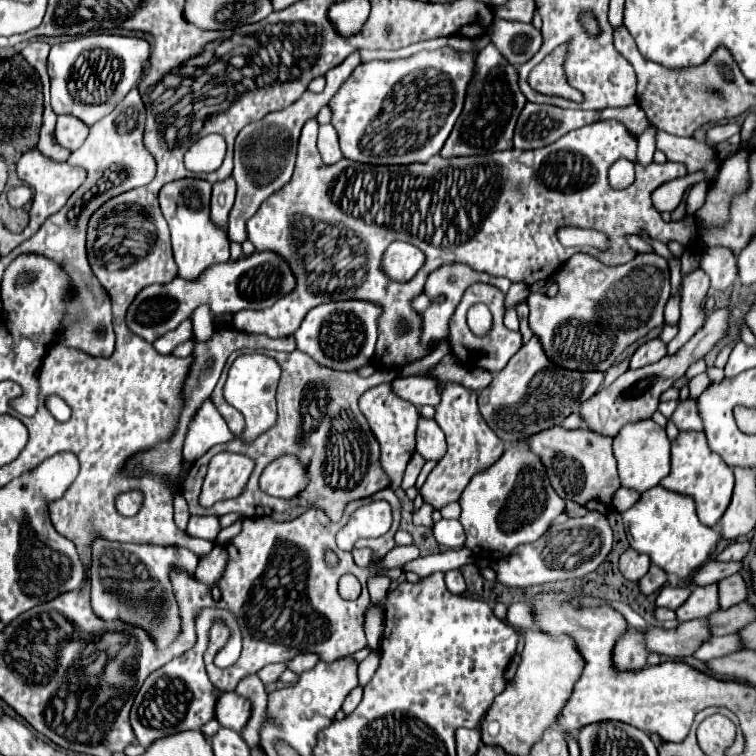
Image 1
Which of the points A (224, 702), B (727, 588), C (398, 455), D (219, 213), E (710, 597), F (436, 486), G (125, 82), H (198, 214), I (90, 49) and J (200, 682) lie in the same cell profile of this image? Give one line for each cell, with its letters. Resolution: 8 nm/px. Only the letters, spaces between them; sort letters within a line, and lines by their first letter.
A
B
C
D
E
F
G I
H
J

